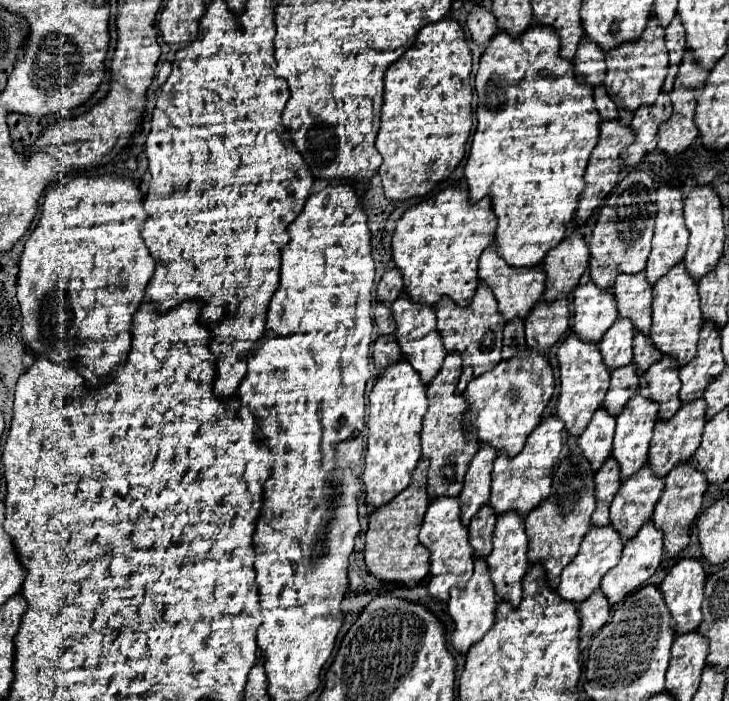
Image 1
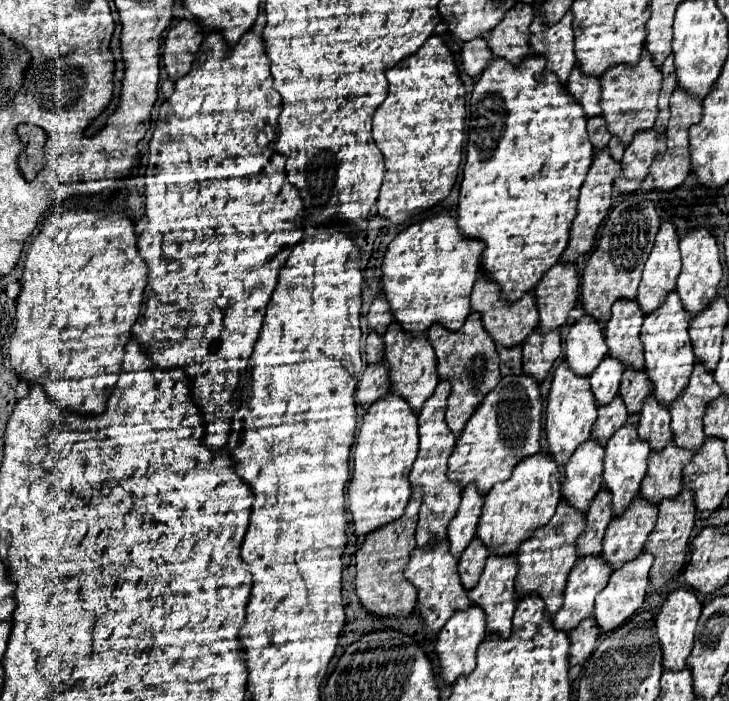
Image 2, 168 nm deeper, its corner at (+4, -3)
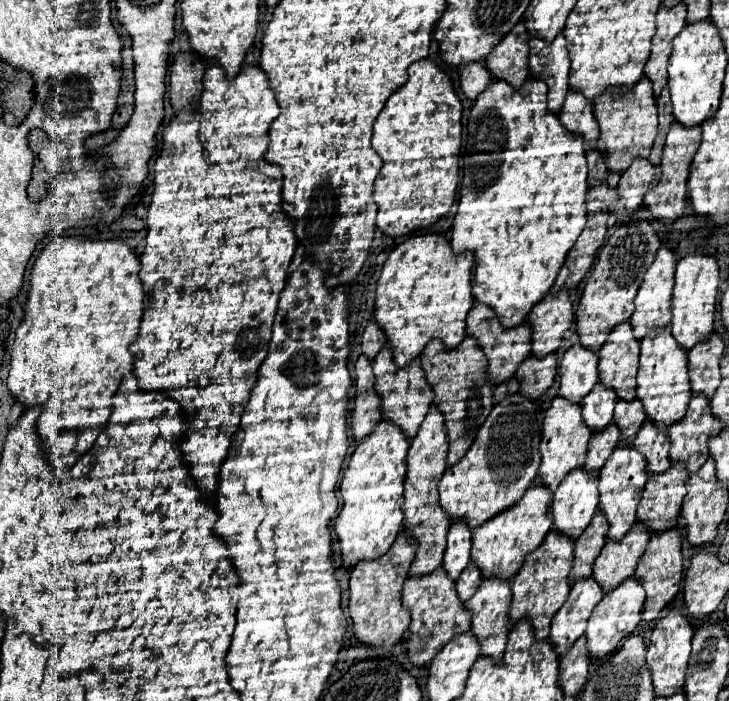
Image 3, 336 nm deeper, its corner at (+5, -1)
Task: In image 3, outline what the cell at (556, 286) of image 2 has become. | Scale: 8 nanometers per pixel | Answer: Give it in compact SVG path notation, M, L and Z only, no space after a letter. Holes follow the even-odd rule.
M561 288L557 296L545 296L529 312L527 322L533 326L533 354L547 356L561 346L561 338L573 322L573 304L569 300L569 290Z

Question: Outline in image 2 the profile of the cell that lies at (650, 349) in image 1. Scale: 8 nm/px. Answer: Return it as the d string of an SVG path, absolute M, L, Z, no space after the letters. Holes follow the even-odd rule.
M626 368L622 376L622 384L620 384L620 396L630 414L638 414L642 410L642 404L650 396L650 392L652 392L652 384L646 372L644 370L636 372L636 370Z

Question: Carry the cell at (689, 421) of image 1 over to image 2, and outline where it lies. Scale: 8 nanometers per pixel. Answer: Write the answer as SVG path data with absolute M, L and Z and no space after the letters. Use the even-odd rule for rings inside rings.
M672 442L662 452L652 452L640 490L644 500L660 504L664 498L676 498L682 492L682 468L692 460L692 456L690 450L678 448Z

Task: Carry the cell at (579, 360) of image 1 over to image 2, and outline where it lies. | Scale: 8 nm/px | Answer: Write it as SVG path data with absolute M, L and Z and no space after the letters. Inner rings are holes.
M560 362L560 366L554 372L554 380L546 404L546 440L548 440L546 452L554 458L558 466L564 466L574 454L574 450L586 440L590 440L590 430L596 420L596 410L598 404L594 404L594 394L590 392L588 378L574 376L568 364Z

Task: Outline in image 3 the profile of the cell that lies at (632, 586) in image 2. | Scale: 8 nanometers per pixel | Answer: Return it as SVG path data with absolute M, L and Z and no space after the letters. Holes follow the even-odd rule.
M635 576L625 578L625 582L621 582L621 586L617 586L617 590L611 590L609 594L605 594L603 600L595 606L595 610L589 618L587 632L585 632L589 654L593 658L599 658L609 652L615 652L621 646L621 640L625 636L629 636L631 632L635 632L637 624L641 622L641 606L643 604L645 604L645 590L641 590Z

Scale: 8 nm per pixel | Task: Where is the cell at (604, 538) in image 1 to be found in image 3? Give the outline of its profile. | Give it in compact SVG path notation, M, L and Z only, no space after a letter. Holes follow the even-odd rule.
M593 576L581 578L571 584L567 602L551 620L549 642L555 644L559 654L565 654L567 648L585 632L587 620L601 598L603 590L601 586L597 586L597 580Z

